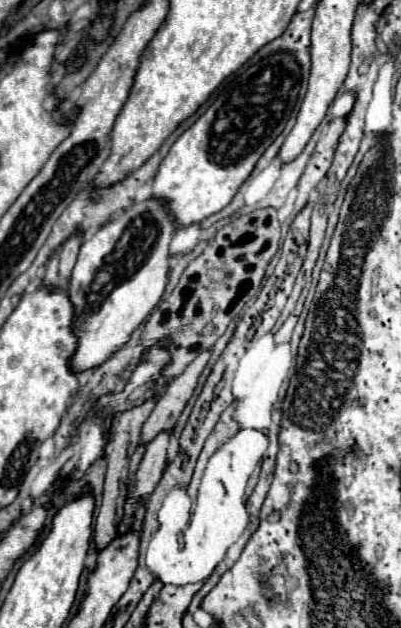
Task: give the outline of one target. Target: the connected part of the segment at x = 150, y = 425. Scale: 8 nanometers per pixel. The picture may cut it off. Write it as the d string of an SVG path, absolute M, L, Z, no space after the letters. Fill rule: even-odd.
M203 351L195 361L191 361L187 365L187 369L175 377L167 391L161 395L161 399L155 403L155 409L151 411L149 419L143 425L143 433L141 433L141 445L147 445L149 441L153 441L159 433L163 431L171 431L183 411L183 407L187 405L187 401L191 399L197 379L201 375L201 371L205 369L209 361L209 351Z

